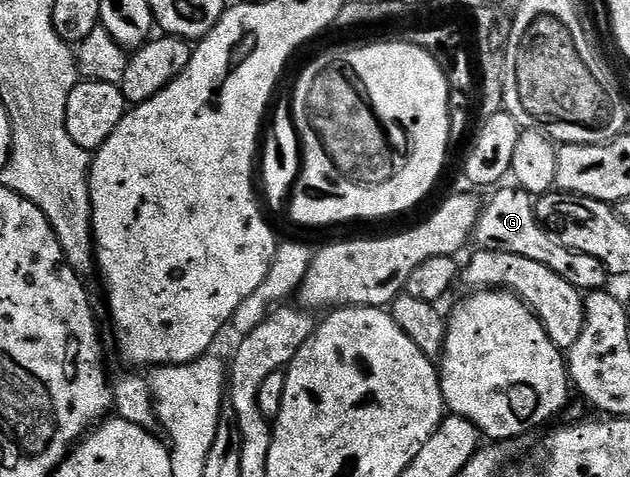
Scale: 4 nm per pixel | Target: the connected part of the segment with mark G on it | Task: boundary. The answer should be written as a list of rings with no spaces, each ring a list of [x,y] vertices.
[[[501,187],[490,201],[484,202],[481,217],[473,231],[472,240],[477,249],[487,251],[507,251],[511,255],[523,255],[523,259],[535,259],[535,263],[543,263],[543,267],[551,267],[555,275],[560,275],[571,283],[571,287],[588,295],[604,290],[611,276],[607,267],[594,255],[577,253],[568,249],[557,236],[547,230],[536,215],[535,201],[530,194],[516,187]]]

